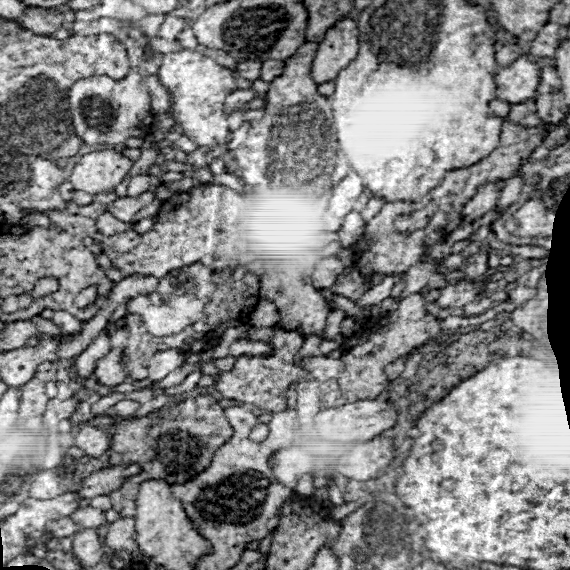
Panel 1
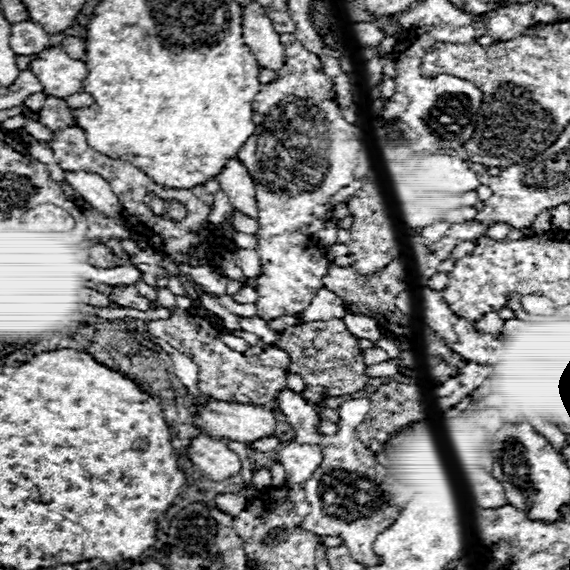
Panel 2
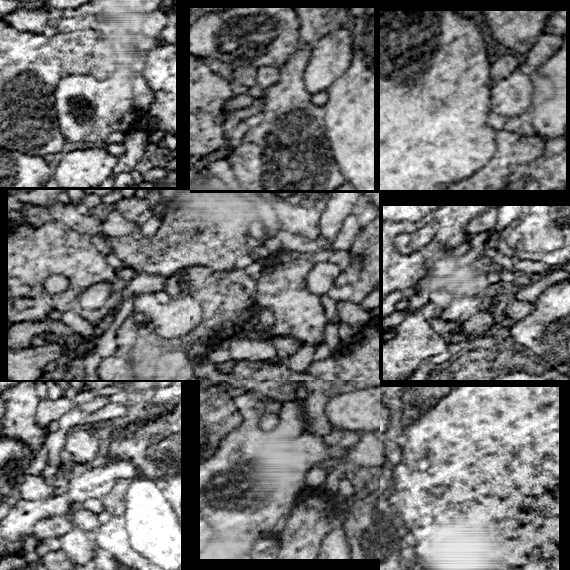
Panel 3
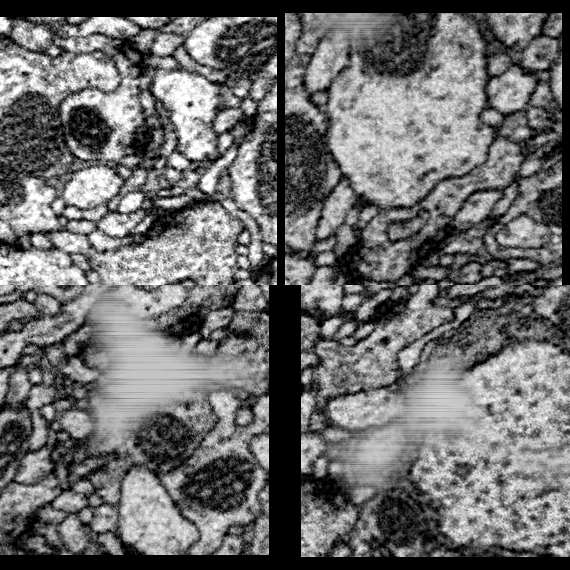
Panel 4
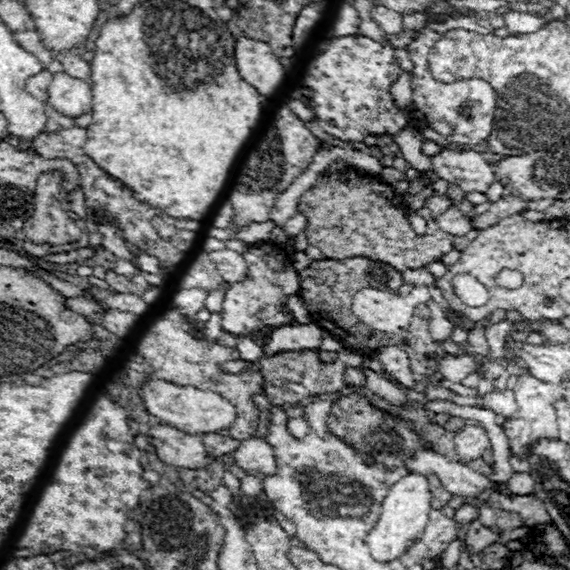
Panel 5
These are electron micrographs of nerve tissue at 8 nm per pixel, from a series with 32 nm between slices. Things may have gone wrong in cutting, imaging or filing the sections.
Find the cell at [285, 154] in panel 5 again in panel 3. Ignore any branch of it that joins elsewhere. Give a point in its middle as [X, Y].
[284, 162]

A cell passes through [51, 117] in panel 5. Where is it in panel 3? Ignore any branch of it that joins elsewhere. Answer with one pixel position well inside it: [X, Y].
[523, 124]

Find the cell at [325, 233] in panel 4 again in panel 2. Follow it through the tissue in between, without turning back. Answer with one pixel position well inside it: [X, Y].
[236, 182]

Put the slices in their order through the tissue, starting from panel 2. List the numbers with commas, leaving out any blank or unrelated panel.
2, 4, 1, 3, 5

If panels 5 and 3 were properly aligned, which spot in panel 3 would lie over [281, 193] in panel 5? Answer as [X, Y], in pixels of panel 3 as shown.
[272, 204]

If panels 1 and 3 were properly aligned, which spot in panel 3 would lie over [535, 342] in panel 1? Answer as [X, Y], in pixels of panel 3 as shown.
[537, 357]

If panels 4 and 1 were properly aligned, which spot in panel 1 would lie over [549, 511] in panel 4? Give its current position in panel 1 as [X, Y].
[533, 525]

